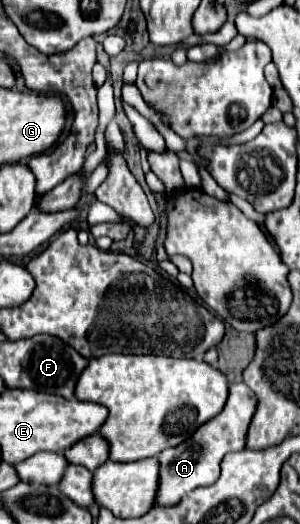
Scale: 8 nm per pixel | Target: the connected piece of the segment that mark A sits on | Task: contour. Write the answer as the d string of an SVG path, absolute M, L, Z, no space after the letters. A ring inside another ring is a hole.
M241 382L241 384L229 384L229 398L219 412L219 416L207 420L207 424L199 426L195 434L191 436L191 442L197 446L185 446L179 444L175 448L163 450L159 454L159 488L155 494L153 508L171 508L181 502L185 494L199 486L211 486L219 478L219 464L227 452L241 450L245 446L247 426L251 422L251 416L255 412L255 394Z

